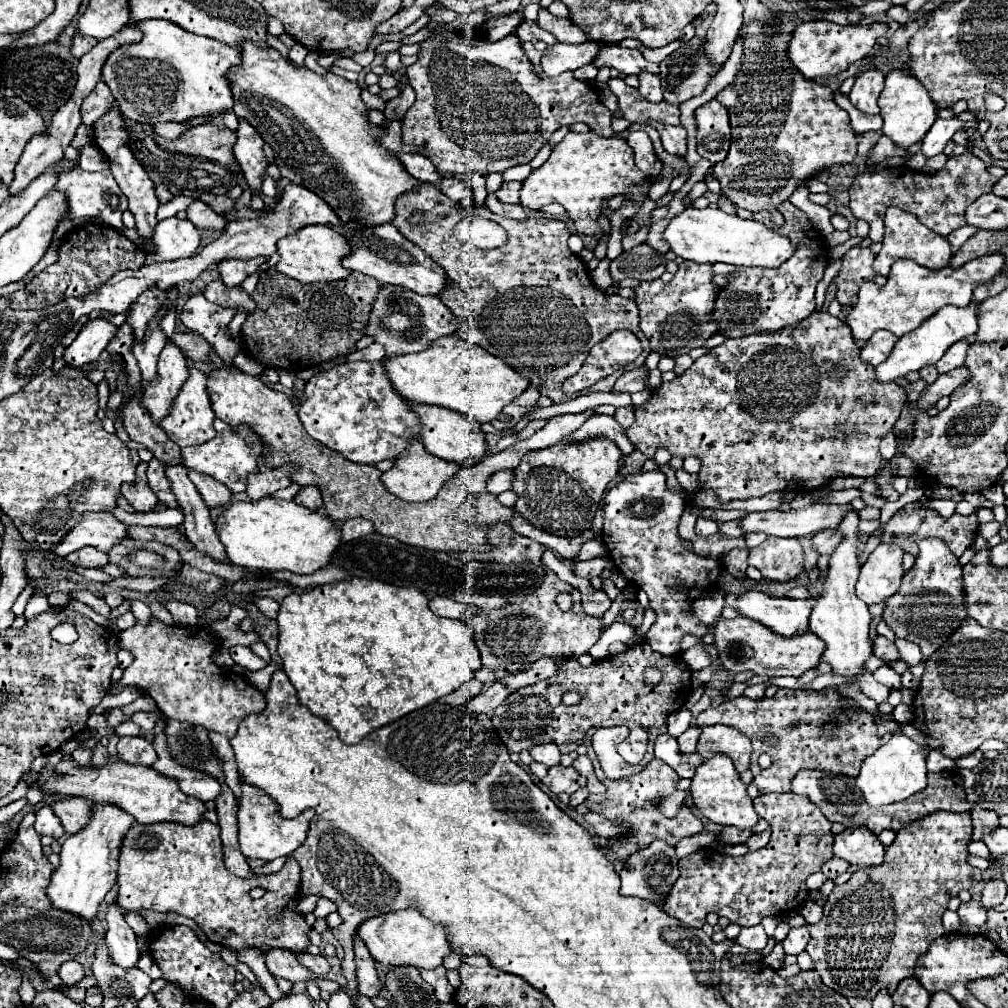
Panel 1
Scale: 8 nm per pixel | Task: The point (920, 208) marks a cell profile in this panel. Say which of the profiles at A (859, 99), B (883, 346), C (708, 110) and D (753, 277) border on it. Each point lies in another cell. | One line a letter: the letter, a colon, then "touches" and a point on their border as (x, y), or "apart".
A: apart
B: apart
C: apart
D: apart

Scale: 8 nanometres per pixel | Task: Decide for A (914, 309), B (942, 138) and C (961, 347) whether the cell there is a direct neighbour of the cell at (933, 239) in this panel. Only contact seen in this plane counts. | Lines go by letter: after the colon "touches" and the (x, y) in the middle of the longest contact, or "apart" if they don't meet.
A: touches (916, 262)
B: apart
C: apart

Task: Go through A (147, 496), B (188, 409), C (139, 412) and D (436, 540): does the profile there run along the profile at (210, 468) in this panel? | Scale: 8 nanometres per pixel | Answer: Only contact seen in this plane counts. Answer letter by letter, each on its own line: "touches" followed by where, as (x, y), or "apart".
A: apart
B: touches (204, 442)
C: touches (181, 456)
D: touches (229, 425)

